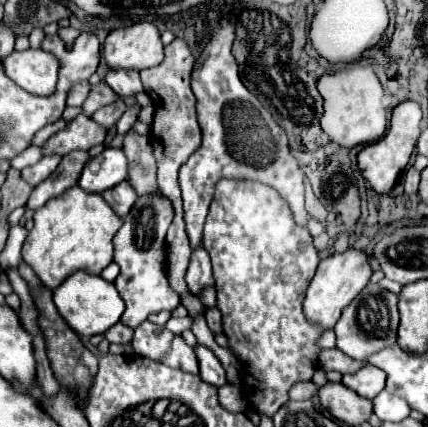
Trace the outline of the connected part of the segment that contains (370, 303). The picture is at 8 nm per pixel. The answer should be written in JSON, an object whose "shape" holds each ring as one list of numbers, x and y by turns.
{"shape":[[369,283,357,299,343,309,341,319,335,325,337,333,337,347,359,361,367,361,373,353,381,351,383,347,389,347,397,341,397,327,399,327,399,311,397,311,397,295,381,289,379,285]]}

